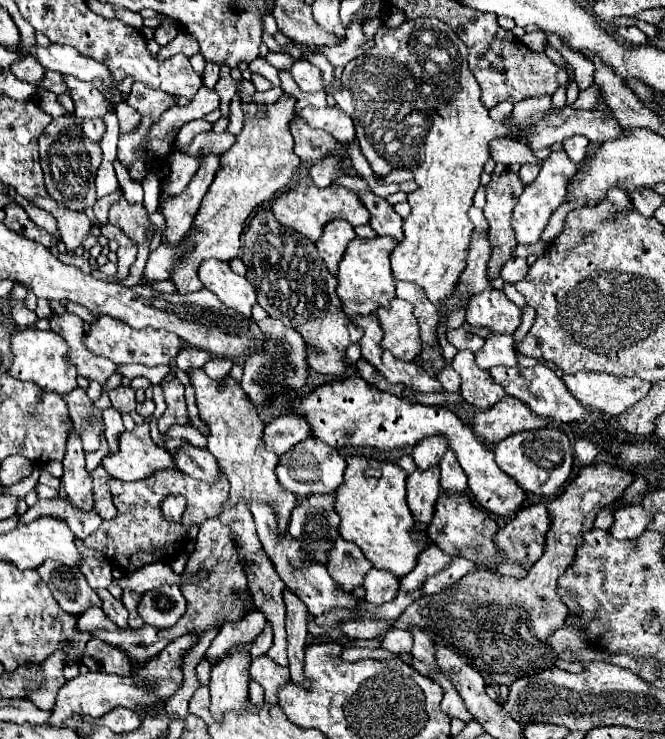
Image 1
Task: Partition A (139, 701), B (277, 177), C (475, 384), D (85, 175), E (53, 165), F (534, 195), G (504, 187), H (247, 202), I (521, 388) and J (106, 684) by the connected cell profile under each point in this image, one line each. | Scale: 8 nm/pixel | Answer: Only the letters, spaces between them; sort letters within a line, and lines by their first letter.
A J
B H
C
D E
F
G
I

